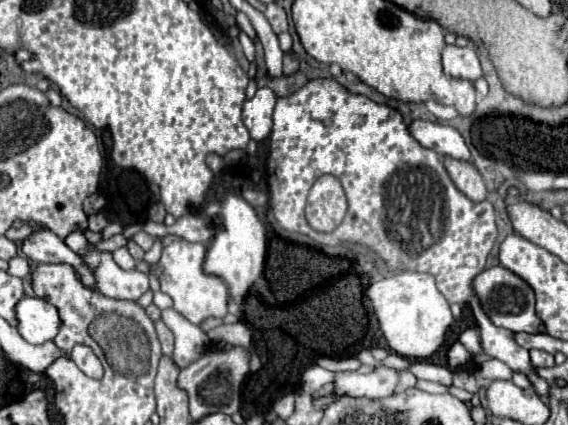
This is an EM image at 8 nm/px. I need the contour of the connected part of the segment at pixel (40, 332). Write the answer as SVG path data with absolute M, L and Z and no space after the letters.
M24 295L16 305L16 319L18 333L32 345L42 345L58 333L58 311L44 299Z

